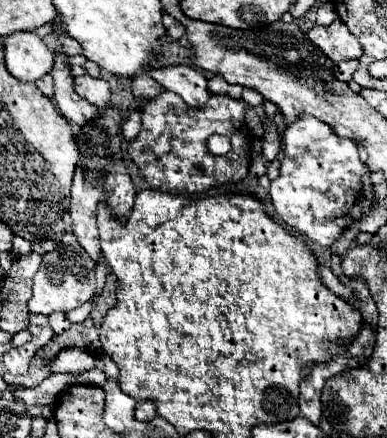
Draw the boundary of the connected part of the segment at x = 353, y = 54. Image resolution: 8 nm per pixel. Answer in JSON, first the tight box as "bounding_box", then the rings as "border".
{"bounding_box":[308,19,362,63],"border":[[[336,19],[330,27],[312,27],[308,31],[308,37],[334,63],[346,59],[360,59],[362,55],[362,45],[340,19]]]}

